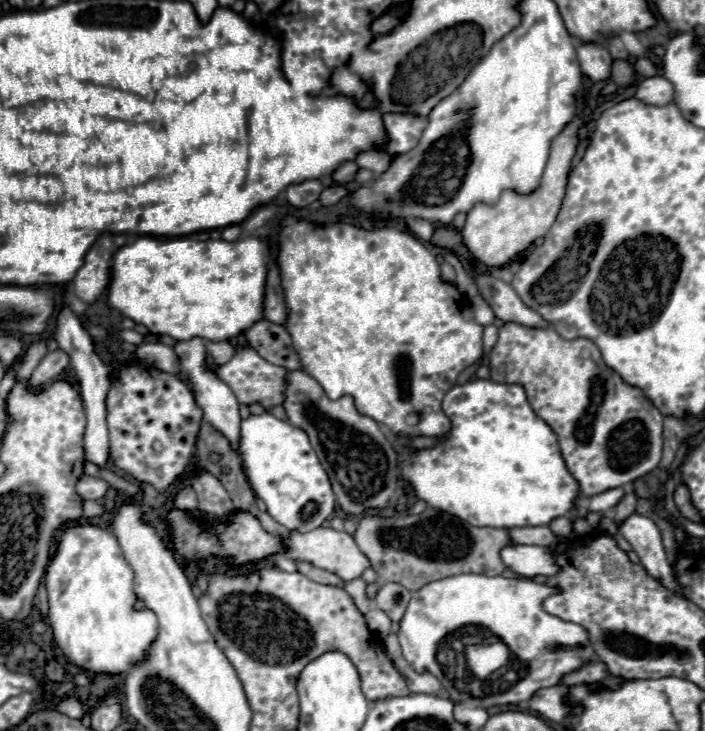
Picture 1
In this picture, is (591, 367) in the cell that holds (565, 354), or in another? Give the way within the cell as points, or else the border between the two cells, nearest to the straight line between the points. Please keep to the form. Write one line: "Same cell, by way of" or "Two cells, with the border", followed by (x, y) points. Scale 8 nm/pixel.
Same cell, by way of (583, 371)

